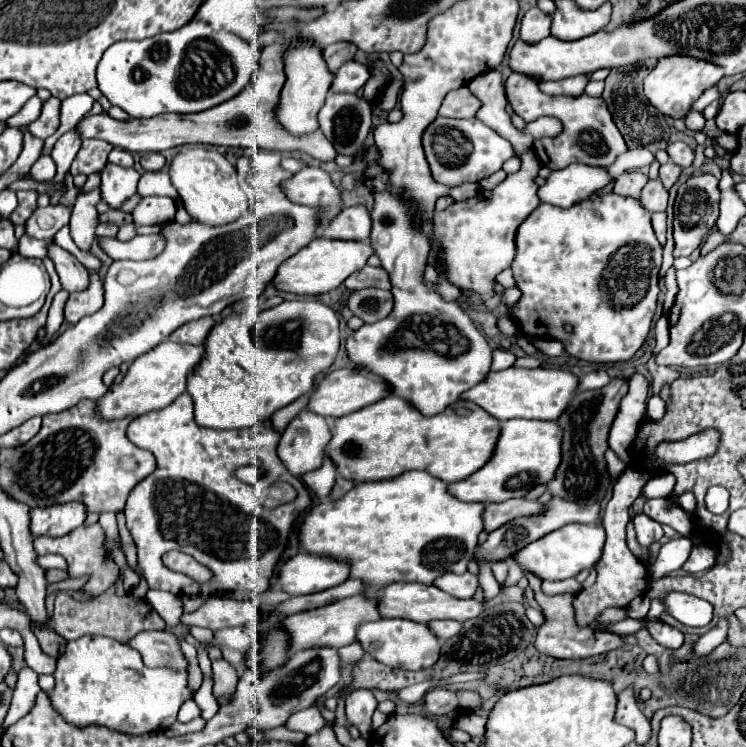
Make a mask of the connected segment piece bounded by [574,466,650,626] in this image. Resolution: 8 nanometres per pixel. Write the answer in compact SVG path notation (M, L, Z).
M630 466L622 472L622 476L618 478L618 482L612 490L612 498L606 506L606 514L604 514L604 520L602 520L602 526L606 530L606 544L604 544L602 558L596 564L598 578L596 578L594 586L580 590L576 594L576 600L574 600L576 622L580 626L586 626L588 622L596 620L596 616L600 616L600 612L604 612L604 608L626 608L632 598L646 594L648 572L646 572L646 566L642 566L642 562L636 556L632 556L632 552L628 550L626 518L628 518L628 510L640 495L644 484L648 482L648 478L650 478L648 470L636 470L636 468Z

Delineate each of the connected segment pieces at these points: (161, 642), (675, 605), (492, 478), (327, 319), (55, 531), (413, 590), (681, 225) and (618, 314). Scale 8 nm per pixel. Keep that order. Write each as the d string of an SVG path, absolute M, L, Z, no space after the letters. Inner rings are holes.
M148 630L136 634L130 642L130 648L142 654L146 666L172 666L172 668L186 668L186 660L180 652L178 638L170 630Z
M670 592L664 602L652 599L648 618L660 620L660 614L664 610L686 626L706 626L713 618L713 606L710 602L682 592Z
M506 420L500 424L500 436L494 446L492 458L468 478L448 486L448 492L466 502L504 502L522 498L530 488L548 484L560 464L562 432L556 422L544 420Z
M292 300L292 302L282 302L274 308L268 308L268 310L262 310L258 320L254 324L248 324L244 314L230 314L226 318L222 318L222 322L216 324L216 328L212 328L212 332L208 332L208 340L204 342L204 358L196 364L196 368L192 370L192 374L188 376L188 392L194 400L194 416L196 416L196 422L200 426L206 426L206 428L216 428L216 430L230 430L230 428L248 428L248 426L260 426L264 420L268 420L276 410L288 406L290 402L298 400L300 396L308 394L314 386L314 378L332 368L334 360L336 360L336 354L338 354L338 348L340 348L340 334L338 334L338 316L336 312L322 304L320 300Z
M56 504L46 508L30 510L30 532L34 538L38 536L64 536L70 530L82 526L86 514L82 504Z
M392 582L382 588L382 596L378 598L378 612L382 618L408 618L416 620L422 624L428 624L438 618L452 618L458 622L466 622L478 614L482 614L482 602L470 598L470 600L460 600L454 598L434 584L406 584L406 582ZM416 616L416 618L412 618Z
M696 174L690 176L680 188L674 202L674 256L690 256L708 236L718 220L718 202L720 202L720 188L718 180L712 174Z
M600 194L578 202L572 208L558 208L540 204L518 228L516 258L512 272L522 298L508 306L522 332L536 338L558 338L566 342L570 356L588 362L622 362L630 360L644 344L658 298L658 274L662 266L662 246L654 236L650 212L638 198L620 194ZM564 324L574 328L572 334L564 332Z

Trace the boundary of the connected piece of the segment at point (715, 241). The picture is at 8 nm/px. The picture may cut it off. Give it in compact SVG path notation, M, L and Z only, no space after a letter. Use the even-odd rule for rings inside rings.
M714 230L711 232L706 238L706 242L704 242L704 246L702 246L702 254L708 254L718 246L719 244L725 242L725 236L720 234L718 230Z

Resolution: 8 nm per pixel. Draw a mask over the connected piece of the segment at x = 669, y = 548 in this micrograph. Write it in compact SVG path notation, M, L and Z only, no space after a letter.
M688 536L666 542L660 548L656 564L652 566L652 578L660 578L672 570L678 570L688 560L690 550L692 550L692 540Z

